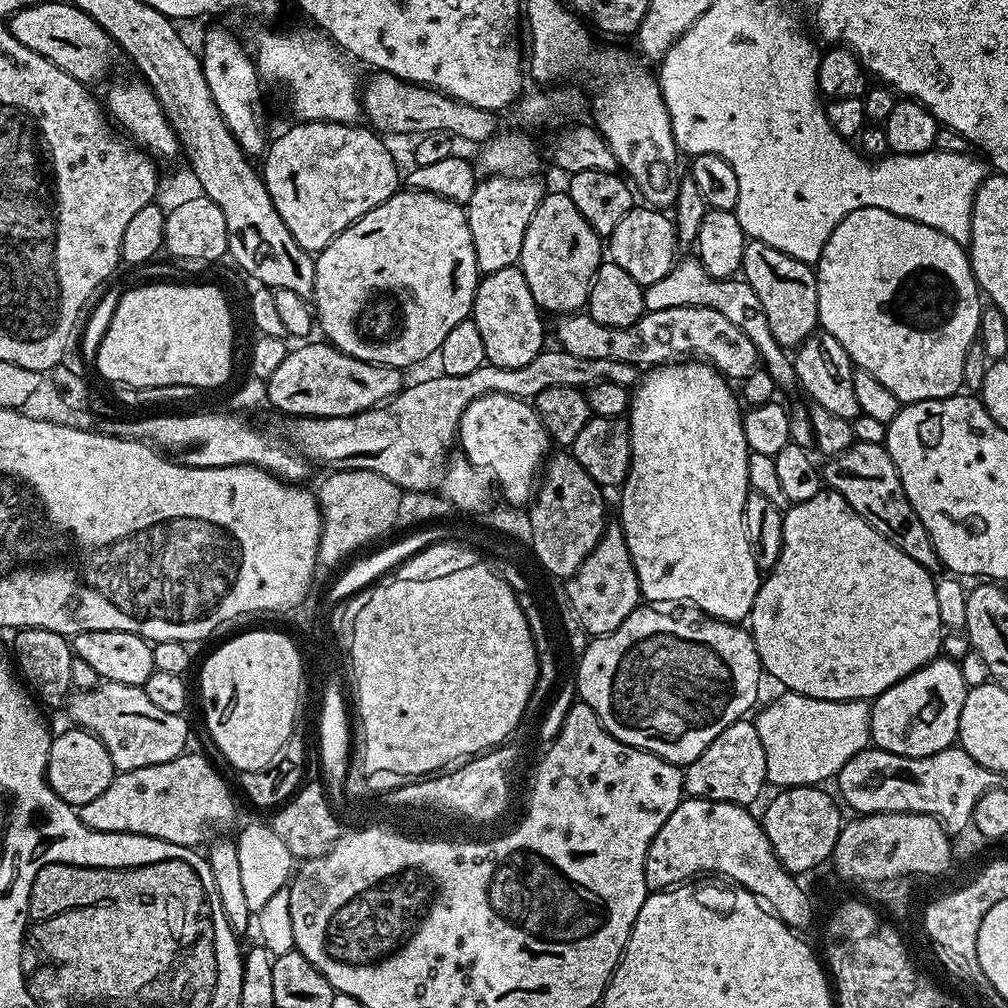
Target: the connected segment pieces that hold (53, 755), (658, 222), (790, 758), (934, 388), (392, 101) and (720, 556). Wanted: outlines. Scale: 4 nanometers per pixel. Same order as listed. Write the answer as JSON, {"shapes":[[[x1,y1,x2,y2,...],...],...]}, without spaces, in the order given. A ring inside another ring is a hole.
{"shapes":[[[68,726,65,732,57,731,53,735,48,755,48,785,66,803,79,806,98,798,98,794,110,786,116,773,106,746,102,746,93,732,79,726]],[[633,206,626,218,622,218,618,226,614,226,612,235,606,240,606,252,607,255,608,252,612,255,609,256,611,263,622,266,622,270,626,270,626,274,630,274,634,282,647,286,666,278,668,271,675,265,678,259,678,241,676,225,671,215,651,206,643,207]],[[789,691,783,695,764,709,761,707,754,716,758,738,762,738,762,750,766,750,769,785,777,784,775,787,780,790,823,785,823,780,831,781,837,776,854,754,869,747,872,734,869,701,819,700]],[[863,208,854,210,854,214,846,214,846,218,838,222,834,234,830,234,822,250,819,262,814,266,814,271,818,290,819,327,834,338,838,338,842,350,846,350,846,354,856,368,866,370,866,374,874,374,874,378,878,378,878,382,882,382,882,386,886,386,886,390,890,390,890,394,894,394,894,398,898,398,904,404,941,400,947,396,957,395,961,391,966,354,971,344,977,341,982,307,982,289,972,273,972,261,968,258,965,245,954,242,954,238,930,226,919,224,910,218,902,218,898,214,890,214,890,210]],[[376,70,371,75,372,77,362,84,362,112,366,120,368,116,367,123,381,133,449,132,452,137,460,139,461,136,462,139,476,144,475,146,483,145,497,135,497,113,464,104,461,100,454,100,451,96,437,92,434,88,425,88,423,84,399,80,388,72]],[[689,358,683,362,669,362,649,367,641,375,634,391,630,396,630,403,626,413,628,429,630,430,630,450,632,461,628,467,628,476,619,489,620,517,618,523,624,532,626,546,630,550,630,558,634,570,638,574,640,594,645,601,660,602,656,600,689,600,693,609,699,610,705,616,714,620,727,620,729,622,744,622,751,617,754,598,760,589,762,569,754,562,754,554,750,554,750,542,746,538,744,525,744,507,750,491,748,486,748,453,750,451,744,433,744,418,742,404,732,393,733,385,721,376,720,371,711,364,704,363,699,358]]]}

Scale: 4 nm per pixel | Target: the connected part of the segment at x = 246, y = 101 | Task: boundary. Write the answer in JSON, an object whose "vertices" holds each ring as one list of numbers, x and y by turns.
{"vertices":[[212,28,204,36,204,49,198,52,200,65,206,74,206,83,210,85,210,94,214,94,214,103,222,113,222,118,234,134,238,146,249,158,265,155,270,143,270,135,264,129,264,104,260,101,262,77,256,71,255,59,240,45,240,40,228,28]]}

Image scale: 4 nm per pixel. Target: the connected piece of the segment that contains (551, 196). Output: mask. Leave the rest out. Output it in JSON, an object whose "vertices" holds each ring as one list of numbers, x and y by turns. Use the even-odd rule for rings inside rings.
{"vertices":[[549,191,542,198,538,210,534,210,534,218,530,218,526,226,526,238,522,238,522,254,518,266,526,278,526,286,530,286,530,294,534,294,534,302,545,313,576,314,588,303,592,280,602,263,600,252,602,256,601,237,588,225,586,218,578,214,578,206,574,206,567,191]]}

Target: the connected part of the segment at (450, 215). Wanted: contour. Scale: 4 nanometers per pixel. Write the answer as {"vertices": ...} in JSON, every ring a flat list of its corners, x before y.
{"vertices":[[397,190,386,202,382,202,376,208,372,208,362,218,358,218,342,234,338,234,315,257,316,281,311,299,314,301,314,320,324,331,323,339,334,345,338,350,358,358,362,362,378,364,385,368,398,368,408,370,411,364,424,360,427,356,435,357,440,351,446,334,458,326,458,322,469,319,474,302,474,294,478,283,478,269,474,258,474,242,470,238,470,226,468,225,468,213,454,200,447,200,438,194,429,192,414,192,411,190]]}

